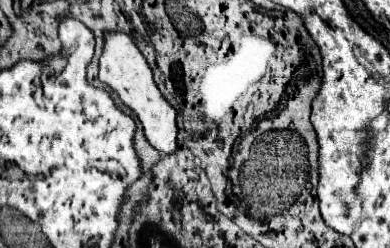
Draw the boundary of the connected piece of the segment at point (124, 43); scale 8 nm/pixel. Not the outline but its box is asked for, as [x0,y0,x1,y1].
[99,32,179,154]

